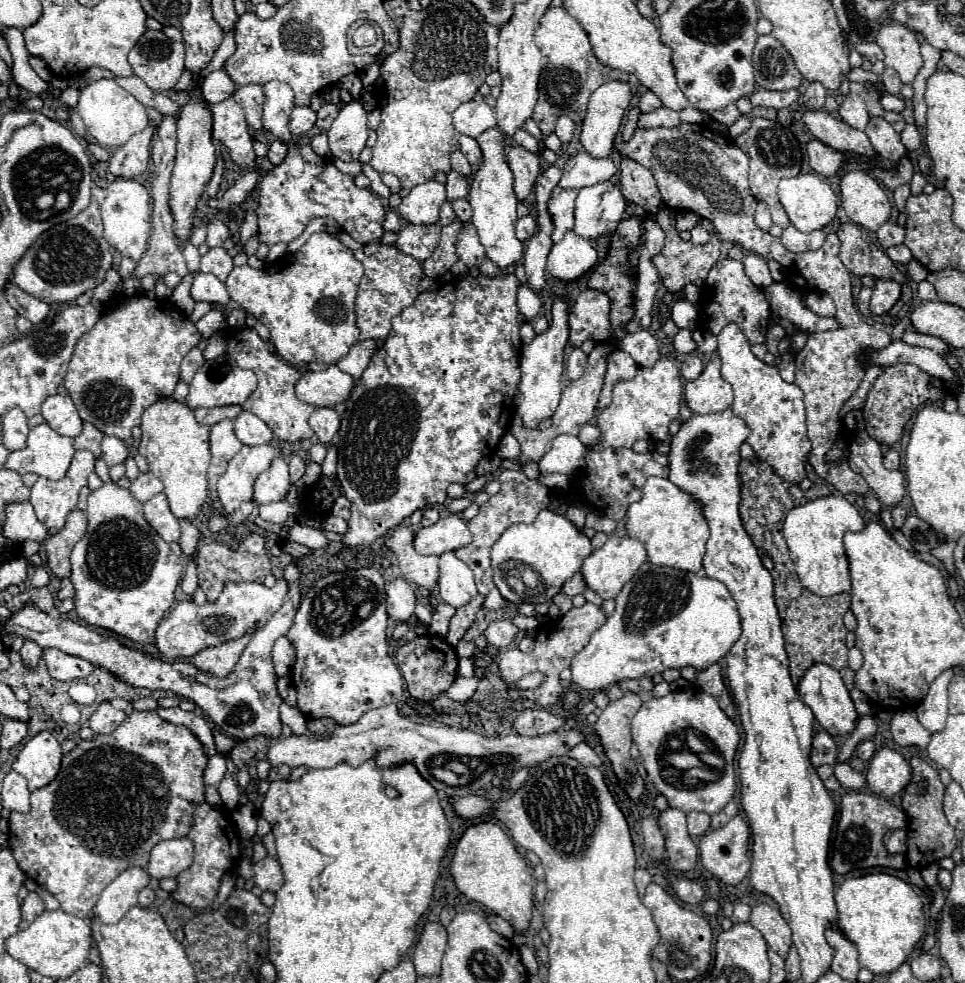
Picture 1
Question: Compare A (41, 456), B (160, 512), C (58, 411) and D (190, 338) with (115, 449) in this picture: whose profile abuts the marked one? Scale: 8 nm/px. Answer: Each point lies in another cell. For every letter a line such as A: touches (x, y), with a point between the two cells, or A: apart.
A: apart
B: apart
C: apart
D: touches (116, 437)

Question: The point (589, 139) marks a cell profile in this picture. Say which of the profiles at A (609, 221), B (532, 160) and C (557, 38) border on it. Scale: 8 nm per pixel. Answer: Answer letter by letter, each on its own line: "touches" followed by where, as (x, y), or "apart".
A: apart
B: apart
C: touches (596, 89)

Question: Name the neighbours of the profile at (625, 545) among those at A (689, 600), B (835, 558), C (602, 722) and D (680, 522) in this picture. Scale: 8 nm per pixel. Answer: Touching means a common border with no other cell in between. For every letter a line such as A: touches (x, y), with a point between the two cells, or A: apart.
A: touches (630, 579)
B: apart
C: apart
D: touches (642, 543)

